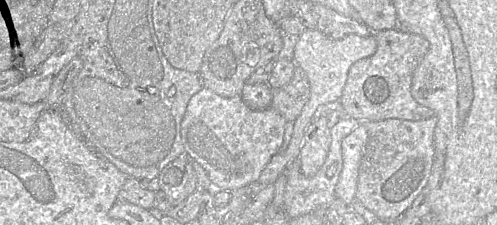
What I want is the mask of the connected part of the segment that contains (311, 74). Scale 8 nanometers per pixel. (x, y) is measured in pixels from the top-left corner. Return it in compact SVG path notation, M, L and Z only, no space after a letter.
M306 28L294 48L293 60L306 73L310 84L310 96L301 114L294 122L294 131L287 148L274 154L261 171L257 181L262 184L274 184L276 179L289 167L289 164L298 159L300 148L308 125L316 109L329 102L339 101L347 79L350 66L365 57L371 56L377 49L377 42L372 34L363 37L349 34L341 39L333 39L318 29Z

